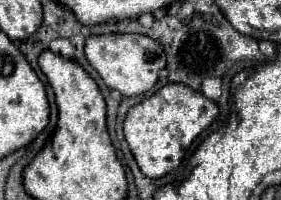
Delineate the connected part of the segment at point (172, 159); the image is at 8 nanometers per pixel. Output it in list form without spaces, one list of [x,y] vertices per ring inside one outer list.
[[[168,83],[128,111],[124,121],[124,137],[140,165],[140,171],[150,179],[158,179],[180,167],[186,149],[218,117],[220,109],[212,99],[190,89],[188,85]]]

